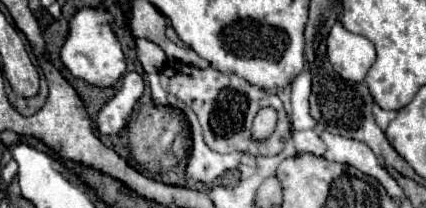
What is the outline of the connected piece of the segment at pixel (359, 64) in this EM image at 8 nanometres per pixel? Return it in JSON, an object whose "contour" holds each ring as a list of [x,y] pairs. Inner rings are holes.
{"contour":[[[334,23],[334,29],[330,29],[326,55],[334,71],[346,81],[362,81],[376,59],[374,45],[366,37],[350,33],[340,23]]]}

